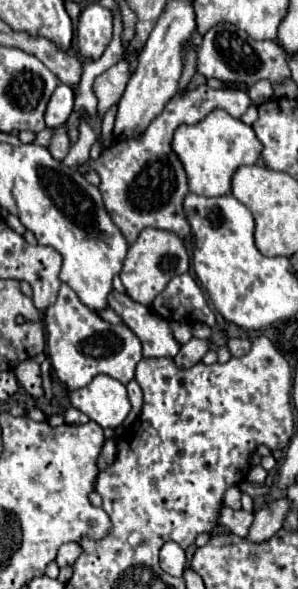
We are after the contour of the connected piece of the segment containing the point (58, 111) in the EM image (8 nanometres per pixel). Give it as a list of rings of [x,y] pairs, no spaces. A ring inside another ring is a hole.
[[[60,84],[54,90],[54,94],[52,94],[50,102],[48,102],[46,126],[50,126],[50,128],[62,126],[68,120],[68,116],[72,112],[72,106],[74,106],[74,90],[70,86]]]

